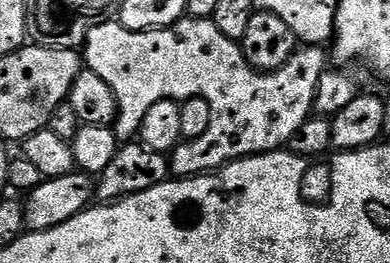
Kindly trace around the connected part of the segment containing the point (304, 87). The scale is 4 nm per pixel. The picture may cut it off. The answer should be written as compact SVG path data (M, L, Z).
M182 18L176 24L171 25L170 28L152 28L149 32L127 30L119 22L100 24L99 26L95 26L95 30L91 30L91 34L85 39L83 45L83 60L87 65L88 71L99 74L99 78L103 78L103 82L107 82L107 86L111 86L111 90L119 97L122 105L129 106L129 104L134 104L138 110L144 110L155 106L155 102L163 102L164 100L184 102L196 96L203 98L209 103L211 106L211 130L207 130L207 134L203 134L203 138L178 144L172 153L171 172L177 178L204 176L206 172L216 172L218 168L221 168L225 164L235 162L236 160L242 160L248 156L262 156L264 152L275 152L284 149L288 145L291 134L295 134L295 130L299 130L299 126L303 126L303 122L308 120L313 112L315 90L319 86L319 78L327 71L325 56L327 60L327 52L324 47L305 46L294 52L293 57L282 68L277 69L276 72L256 72L247 62L240 43L231 38L227 38L227 34L222 34L219 31L219 26L215 26L212 19L209 18Z

